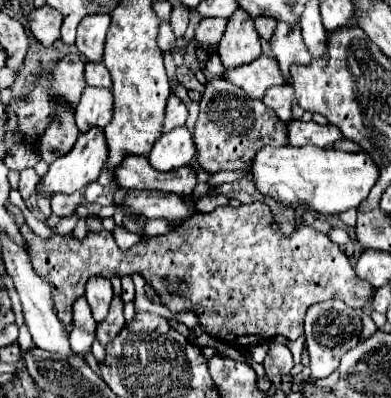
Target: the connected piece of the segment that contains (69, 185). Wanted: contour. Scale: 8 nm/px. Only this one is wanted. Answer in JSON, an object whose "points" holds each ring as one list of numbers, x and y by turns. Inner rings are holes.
{"points":[[91,127,87,133,81,133,73,151,65,157,59,157,49,165,47,175,41,179,41,189,45,193,73,193,81,191,89,183,97,181,101,169,107,161,107,143,101,129]]}

